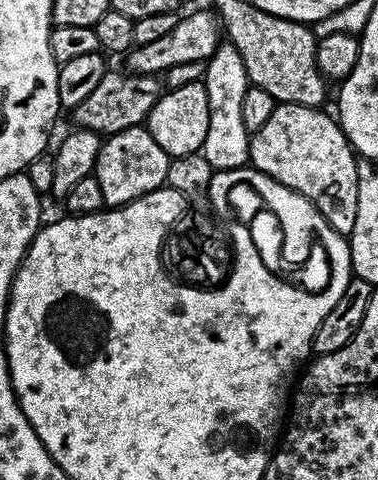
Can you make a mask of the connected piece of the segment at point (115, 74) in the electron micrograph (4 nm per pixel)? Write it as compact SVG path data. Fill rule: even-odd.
M110 69L99 80L99 85L83 100L83 104L72 107L71 114L78 127L102 136L118 134L132 126L142 125L148 119L151 108L161 99L163 86L152 74L130 74L124 69Z

